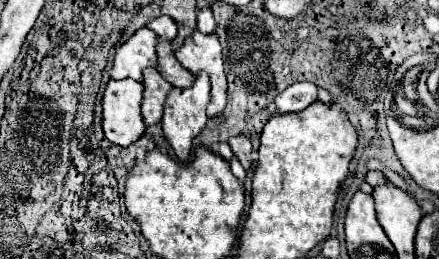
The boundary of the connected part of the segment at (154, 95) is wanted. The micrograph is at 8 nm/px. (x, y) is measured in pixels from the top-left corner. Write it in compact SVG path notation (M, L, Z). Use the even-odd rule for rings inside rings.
M154 67L144 69L144 97L142 97L142 121L146 125L156 125L160 123L162 117L162 105L166 101L168 89L172 89L172 85L168 85L168 81L164 81L160 77L160 73L156 73Z

